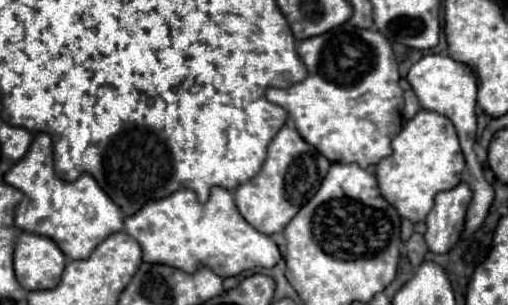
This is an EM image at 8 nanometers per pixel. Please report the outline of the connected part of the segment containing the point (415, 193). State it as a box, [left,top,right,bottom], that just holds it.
[377,110,465,224]

